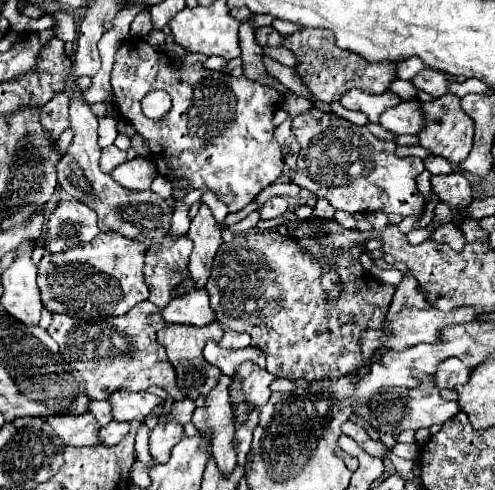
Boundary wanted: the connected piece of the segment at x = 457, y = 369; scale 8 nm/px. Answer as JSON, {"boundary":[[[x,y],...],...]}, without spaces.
{"boundary":[[[451,357],[435,369],[433,381],[439,389],[455,389],[457,385],[463,385],[469,381],[469,373],[471,369],[461,359]]]}

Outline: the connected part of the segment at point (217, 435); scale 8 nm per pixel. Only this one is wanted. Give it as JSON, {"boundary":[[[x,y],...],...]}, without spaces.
{"boundary":[[[221,375],[217,387],[205,397],[207,407],[197,407],[193,413],[193,423],[199,431],[211,435],[211,455],[215,457],[219,469],[223,473],[231,473],[237,465],[237,457],[233,451],[233,433],[235,433],[235,419],[229,405],[229,391],[231,377]]]}

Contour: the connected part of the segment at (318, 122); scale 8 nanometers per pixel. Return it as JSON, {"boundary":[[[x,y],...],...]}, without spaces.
{"boundary":[[[309,109],[293,119],[291,131],[295,133],[301,151],[297,159],[297,167],[289,171],[291,183],[299,185],[301,189],[313,191],[319,199],[327,199],[333,209],[347,211],[347,213],[399,213],[401,217],[421,217],[425,213],[427,201],[419,195],[415,185],[415,177],[425,169],[419,157],[397,157],[395,155],[395,141],[381,141],[371,135],[367,127],[353,125],[347,119],[337,117],[335,113],[325,113],[319,109]]]}

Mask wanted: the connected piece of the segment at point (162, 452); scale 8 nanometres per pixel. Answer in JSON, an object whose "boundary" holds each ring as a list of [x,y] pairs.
{"boundary":[[[165,423],[157,425],[151,431],[149,437],[149,453],[155,463],[165,463],[171,455],[171,449],[175,443],[179,443],[183,437],[183,427],[177,423]]]}

